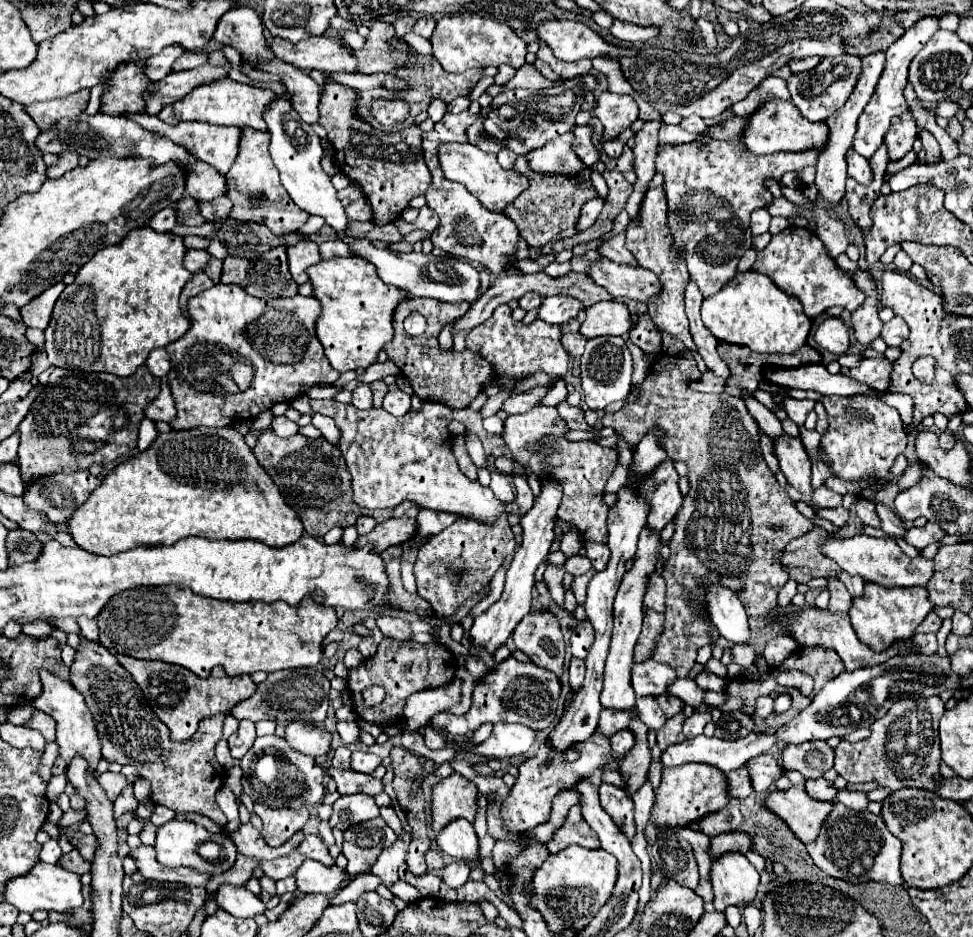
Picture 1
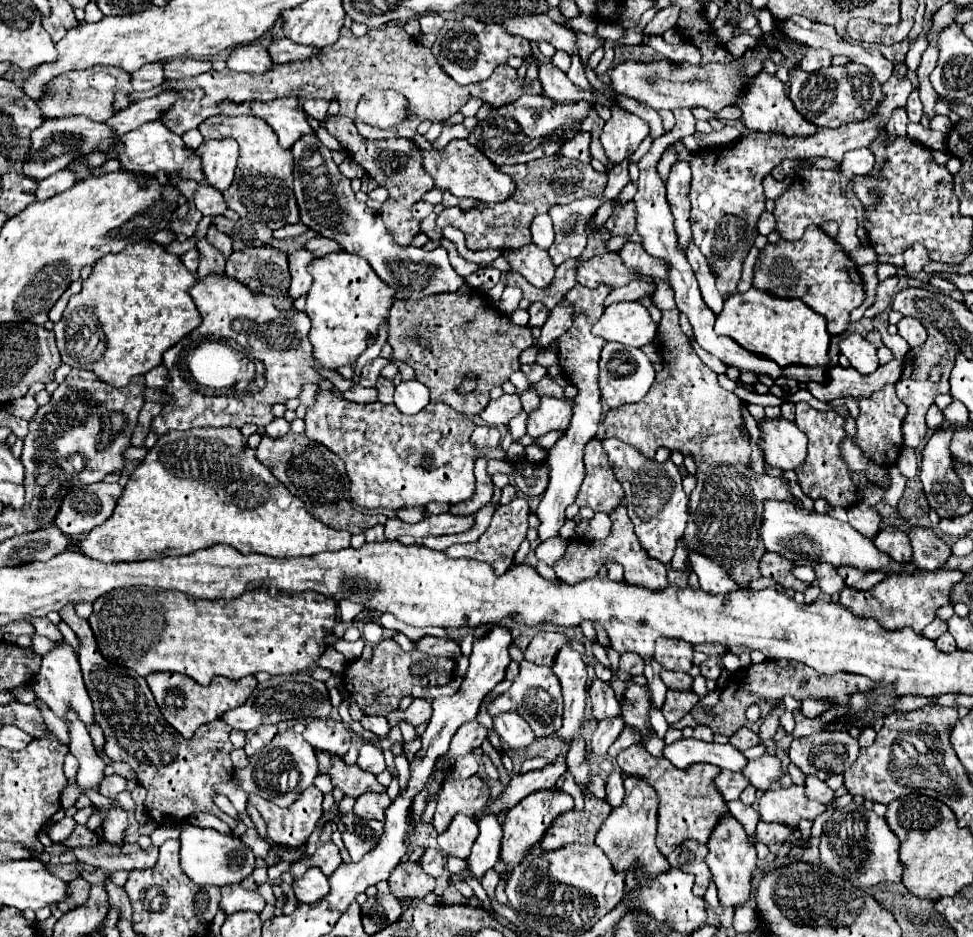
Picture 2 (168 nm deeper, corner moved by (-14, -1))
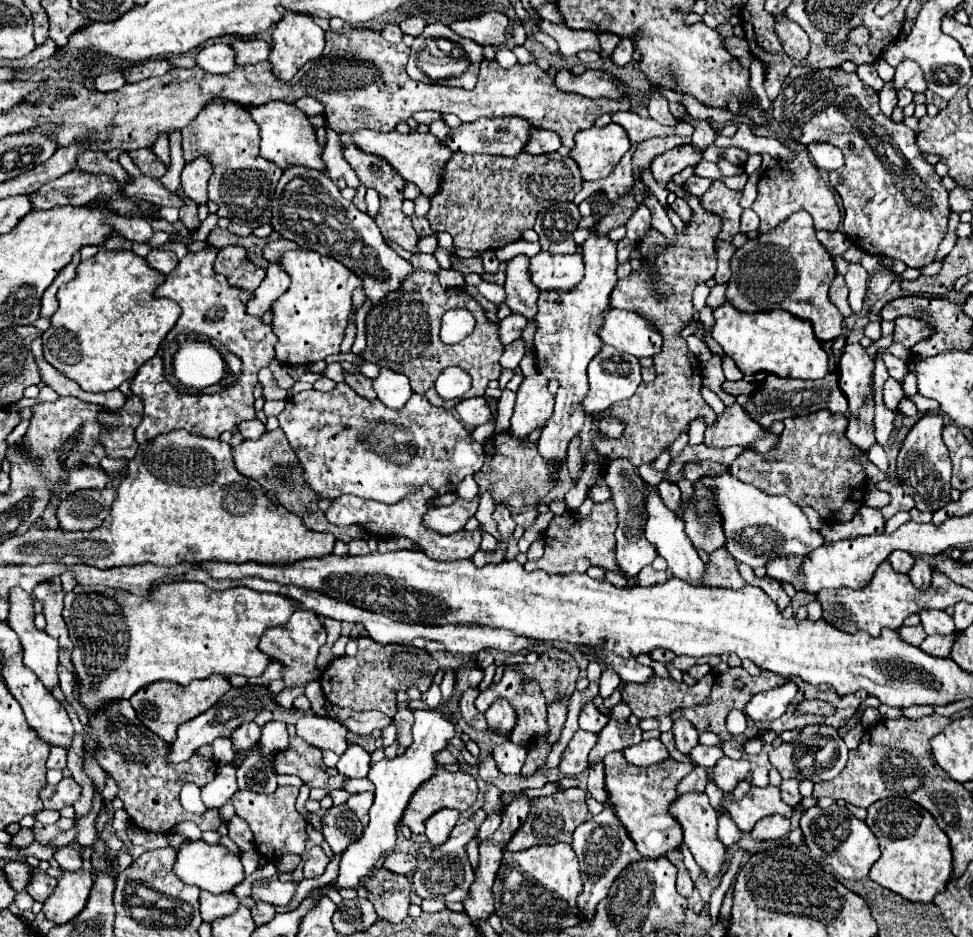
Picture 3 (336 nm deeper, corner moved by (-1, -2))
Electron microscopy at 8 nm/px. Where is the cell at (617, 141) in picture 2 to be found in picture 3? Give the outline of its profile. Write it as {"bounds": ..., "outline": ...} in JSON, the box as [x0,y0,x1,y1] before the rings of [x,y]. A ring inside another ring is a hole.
{"bounds":[569,123,631,181],"outline":[[[609,123],[603,129],[589,127],[579,131],[569,157],[579,165],[583,181],[597,181],[613,171],[629,147],[631,145],[625,131],[619,125]]]}

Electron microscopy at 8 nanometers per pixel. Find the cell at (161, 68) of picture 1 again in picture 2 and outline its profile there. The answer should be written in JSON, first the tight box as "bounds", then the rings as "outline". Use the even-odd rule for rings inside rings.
{"bounds":[132,62,164,92],"outline":[[[154,62],[150,66],[142,66],[142,70],[132,74],[132,86],[134,90],[146,92],[152,88],[158,88],[164,82],[164,74],[162,74],[162,66],[164,62]]]}

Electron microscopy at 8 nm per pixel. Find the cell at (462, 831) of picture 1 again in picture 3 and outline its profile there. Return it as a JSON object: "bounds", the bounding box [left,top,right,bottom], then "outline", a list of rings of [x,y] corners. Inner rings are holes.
{"bounds":[425,809,459,845],"outline":[[[441,809],[435,815],[431,815],[425,821],[425,835],[431,841],[431,845],[441,845],[447,841],[451,829],[455,827],[459,819],[459,811],[457,809]]]}

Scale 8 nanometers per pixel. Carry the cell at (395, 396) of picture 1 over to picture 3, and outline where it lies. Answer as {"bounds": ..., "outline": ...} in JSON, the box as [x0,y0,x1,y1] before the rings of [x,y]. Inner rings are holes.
{"bounds":[373,369,413,409],"outline":[[[391,369],[379,371],[379,375],[373,379],[373,389],[377,391],[379,401],[383,401],[391,409],[401,409],[413,395],[409,387],[409,379]]]}

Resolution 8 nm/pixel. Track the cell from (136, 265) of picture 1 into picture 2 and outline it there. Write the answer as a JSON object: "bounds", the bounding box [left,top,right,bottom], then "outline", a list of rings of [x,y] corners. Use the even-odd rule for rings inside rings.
{"bounds":[54,240,200,386],"outline":[[[152,240],[138,242],[118,254],[106,254],[94,264],[90,278],[82,284],[82,292],[70,298],[62,320],[54,324],[62,362],[72,368],[94,372],[100,380],[112,386],[128,386],[132,376],[146,374],[154,366],[162,364],[162,354],[200,326],[200,314],[188,292],[196,280],[196,274],[182,266],[180,256],[166,252],[162,244]]]}

